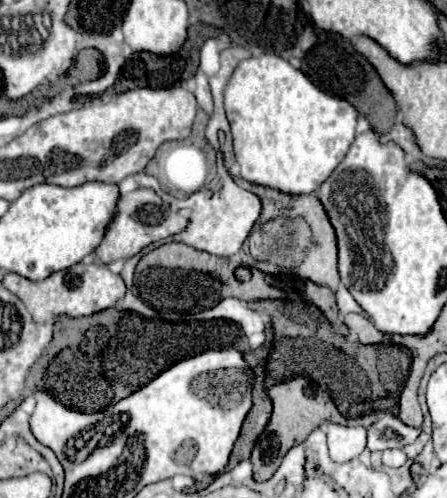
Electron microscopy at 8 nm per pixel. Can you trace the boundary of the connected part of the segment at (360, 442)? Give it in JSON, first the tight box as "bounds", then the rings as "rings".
{"bounds":[327,424,367,462],"rings":[[[329,424],[327,444],[329,456],[335,462],[349,462],[367,448],[367,430],[363,426],[347,428],[339,424]]]}

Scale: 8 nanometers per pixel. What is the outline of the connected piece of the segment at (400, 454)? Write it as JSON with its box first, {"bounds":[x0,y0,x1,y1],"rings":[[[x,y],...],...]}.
{"bounds":[383,448,407,468],"rings":[[[395,448],[395,450],[385,450],[385,452],[383,452],[383,464],[385,464],[385,466],[401,468],[405,462],[407,462],[407,454],[405,454],[403,450],[399,450],[399,448]]]}

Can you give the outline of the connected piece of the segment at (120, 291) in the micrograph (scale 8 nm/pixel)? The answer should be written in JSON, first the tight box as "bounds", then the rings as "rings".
{"bounds":[3,262,125,322],"rings":[[[83,262],[75,264],[67,270],[55,272],[41,282],[33,282],[15,272],[9,272],[3,278],[3,286],[7,290],[11,290],[27,306],[27,310],[31,312],[35,322],[47,322],[53,316],[61,316],[61,314],[89,316],[89,314],[115,306],[115,302],[125,296],[125,282],[119,274],[113,274],[111,270],[107,270],[107,266],[101,266],[101,264],[87,266]]]}

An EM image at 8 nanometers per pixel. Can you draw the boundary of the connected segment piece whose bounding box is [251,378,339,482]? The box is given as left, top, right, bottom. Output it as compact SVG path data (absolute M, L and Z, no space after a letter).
M293 378L281 384L275 384L273 388L269 388L269 398L273 400L273 416L265 428L265 434L259 436L253 454L251 454L251 462L253 462L253 478L257 482L265 482L269 480L275 470L279 468L283 456L297 444L305 442L307 436L319 428L321 422L331 420L331 414L339 414L333 400L329 398L329 394L325 390L321 390L315 382L307 380L307 378Z

